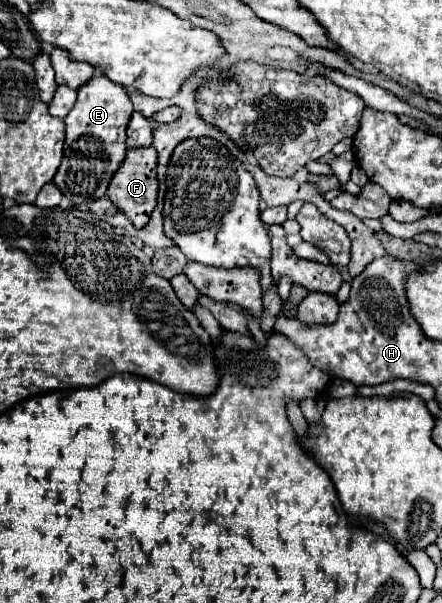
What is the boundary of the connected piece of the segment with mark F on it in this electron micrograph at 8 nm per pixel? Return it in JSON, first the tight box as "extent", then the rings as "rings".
{"extent":[107,147,159,229],"rings":[[[153,147],[145,149],[129,149],[125,161],[121,163],[121,169],[113,175],[107,197],[117,205],[117,209],[131,219],[135,229],[141,229],[147,225],[155,205],[157,205],[157,191],[159,191],[159,181],[157,181],[157,151]]]}

